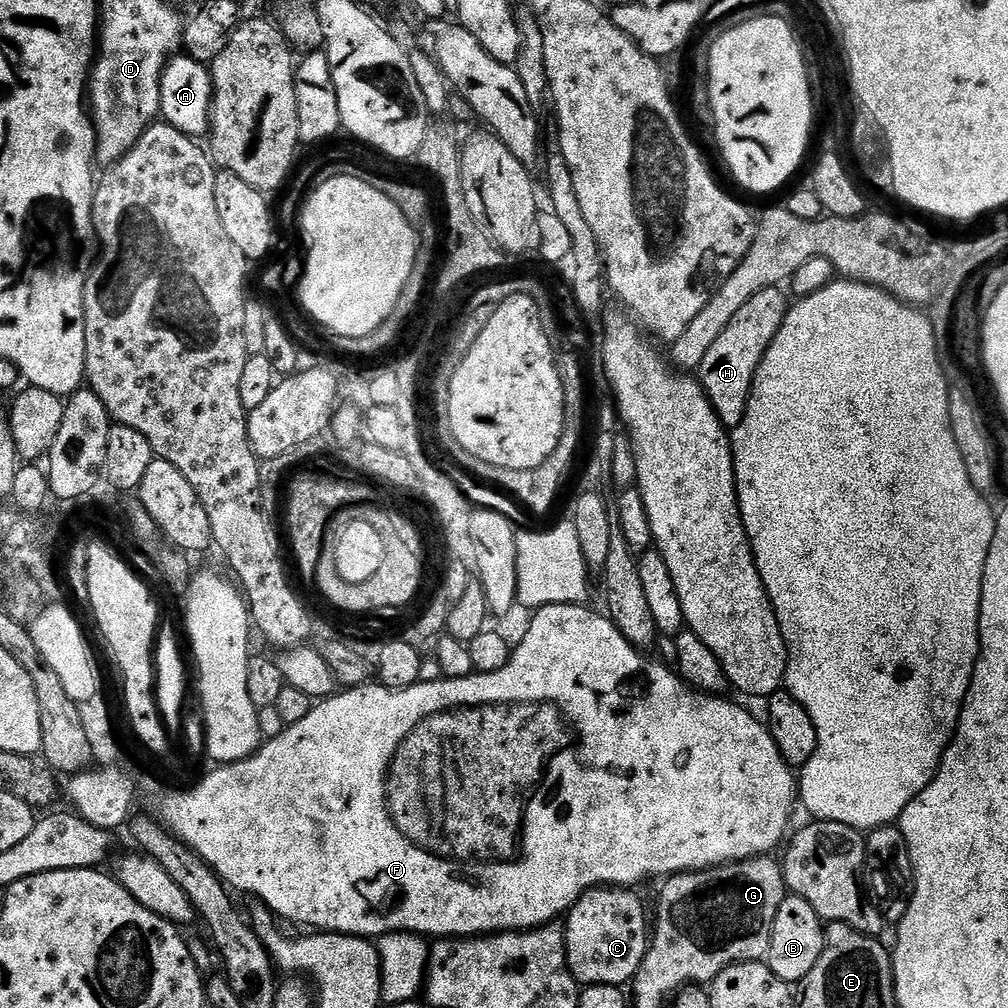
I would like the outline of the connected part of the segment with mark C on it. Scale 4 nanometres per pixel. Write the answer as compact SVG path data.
M601 886L584 893L580 901L566 913L564 924L564 941L566 942L566 958L568 969L572 971L577 984L614 984L627 985L634 978L638 966L642 966L642 958L648 953L650 939L650 920L644 917L644 904L635 896L635 891L624 886Z

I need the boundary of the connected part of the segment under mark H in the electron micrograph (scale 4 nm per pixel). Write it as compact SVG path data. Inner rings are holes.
M774 287L754 294L754 298L750 298L750 302L746 302L746 306L738 310L730 326L726 326L718 342L710 346L706 358L702 358L700 363L698 369L700 384L704 387L704 393L708 395L708 400L714 406L718 418L729 430L737 428L742 422L754 374L788 313L789 297L787 295L784 297L780 291L779 287Z

